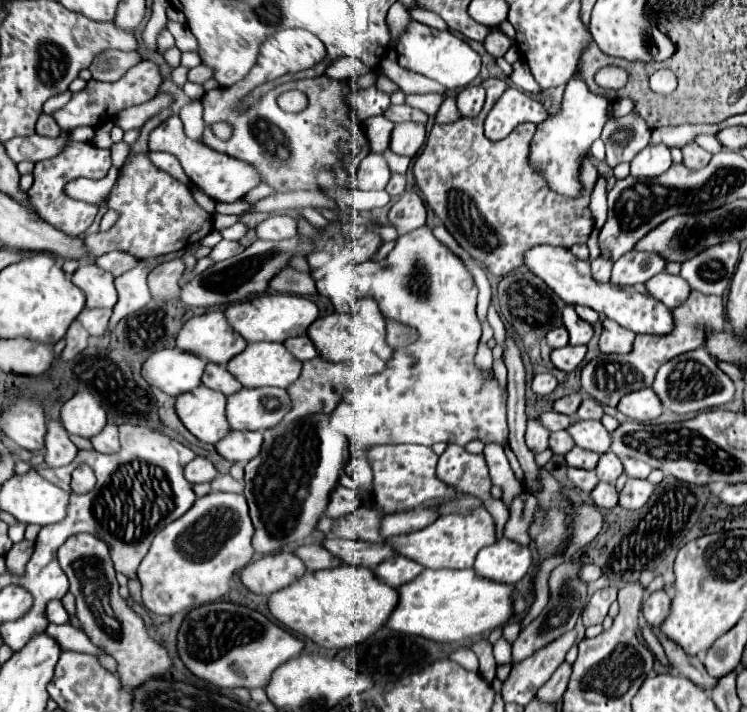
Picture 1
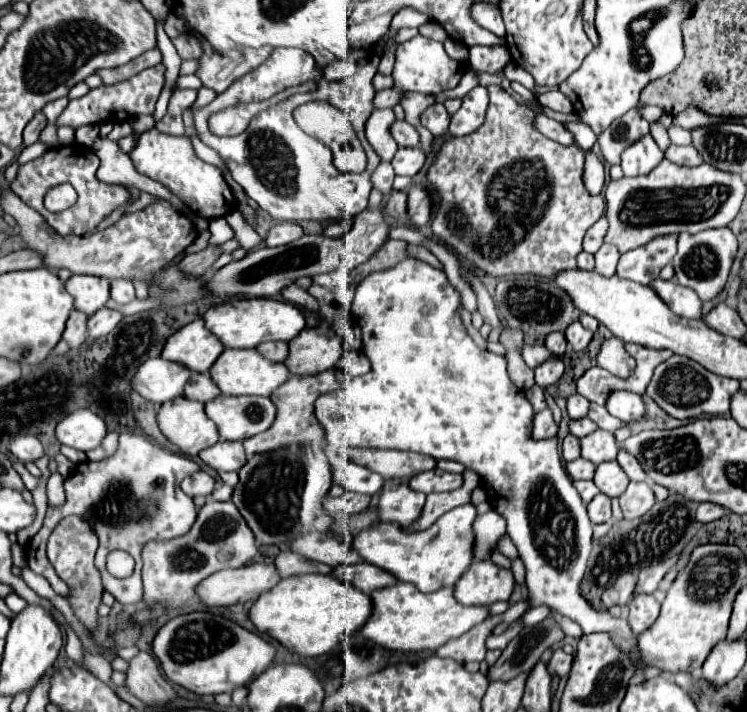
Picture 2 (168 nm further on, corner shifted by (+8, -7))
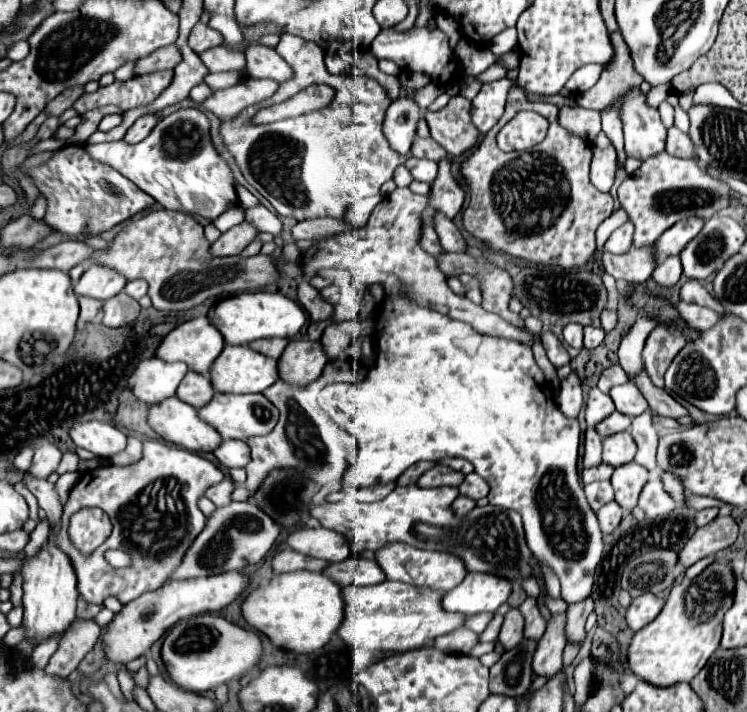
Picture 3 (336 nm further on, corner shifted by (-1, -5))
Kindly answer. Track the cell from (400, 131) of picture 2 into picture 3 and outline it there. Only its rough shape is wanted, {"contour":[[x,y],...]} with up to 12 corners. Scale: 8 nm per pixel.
{"contour":[[415,138],[415,158],[439,160],[449,156],[433,138]]}

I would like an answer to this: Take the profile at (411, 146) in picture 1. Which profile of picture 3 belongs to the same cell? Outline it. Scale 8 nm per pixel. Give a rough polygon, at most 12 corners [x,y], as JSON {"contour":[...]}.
{"contour":[[425,158],[405,162],[411,176],[419,182],[437,178],[437,162]]}

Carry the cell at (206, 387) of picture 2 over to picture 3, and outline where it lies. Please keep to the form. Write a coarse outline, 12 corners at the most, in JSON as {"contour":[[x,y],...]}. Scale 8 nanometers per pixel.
{"contour":[[187,372],[175,396],[195,408],[213,398],[209,378]]}

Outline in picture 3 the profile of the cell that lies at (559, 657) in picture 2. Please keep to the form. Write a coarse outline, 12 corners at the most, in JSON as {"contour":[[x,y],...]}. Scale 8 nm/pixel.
{"contour":[[593,598],[569,604],[567,640],[585,638],[585,620],[593,612]]}

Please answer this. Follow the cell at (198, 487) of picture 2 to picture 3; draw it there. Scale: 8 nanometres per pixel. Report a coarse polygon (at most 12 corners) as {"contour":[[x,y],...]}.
{"contour":[[233,480],[211,486],[207,496],[215,506],[231,502]]}

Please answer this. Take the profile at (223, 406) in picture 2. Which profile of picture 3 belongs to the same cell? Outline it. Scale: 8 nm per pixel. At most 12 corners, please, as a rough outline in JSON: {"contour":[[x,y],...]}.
{"contour":[[215,394],[197,410],[223,438],[273,430],[279,410],[263,394]]}

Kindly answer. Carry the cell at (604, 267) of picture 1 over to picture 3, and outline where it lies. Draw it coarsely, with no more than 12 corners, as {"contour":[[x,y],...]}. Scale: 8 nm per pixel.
{"contour":[[625,222],[609,236],[605,250],[625,254],[633,242],[633,222]]}

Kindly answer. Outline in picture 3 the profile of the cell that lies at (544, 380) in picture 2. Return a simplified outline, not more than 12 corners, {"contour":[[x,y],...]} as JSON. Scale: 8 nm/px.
{"contour":[[543,332],[541,340],[549,360],[559,368],[569,364],[565,346],[553,332]]}

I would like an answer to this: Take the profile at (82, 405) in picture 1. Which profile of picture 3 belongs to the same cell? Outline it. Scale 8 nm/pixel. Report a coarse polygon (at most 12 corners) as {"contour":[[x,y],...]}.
{"contour":[[79,422],[69,434],[99,458],[119,454],[127,436],[109,422]]}

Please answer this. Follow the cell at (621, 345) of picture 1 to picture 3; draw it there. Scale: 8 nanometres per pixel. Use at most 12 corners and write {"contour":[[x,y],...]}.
{"contour":[[643,370],[637,386],[649,406],[669,418],[687,416],[687,410],[663,388],[651,384]]}

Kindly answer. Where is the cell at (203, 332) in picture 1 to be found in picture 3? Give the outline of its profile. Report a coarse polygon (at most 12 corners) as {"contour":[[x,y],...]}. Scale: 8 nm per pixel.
{"contour":[[205,316],[171,330],[155,356],[207,376],[223,346]]}

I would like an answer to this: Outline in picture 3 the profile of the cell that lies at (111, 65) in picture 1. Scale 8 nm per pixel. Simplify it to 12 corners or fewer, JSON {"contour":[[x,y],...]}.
{"contour":[[171,44],[137,62],[137,74],[173,70],[181,50]]}

